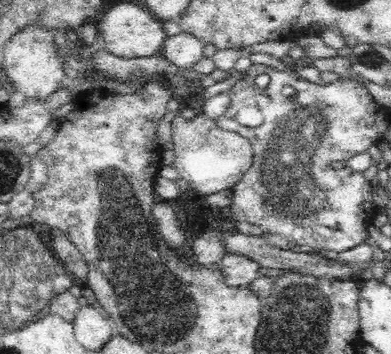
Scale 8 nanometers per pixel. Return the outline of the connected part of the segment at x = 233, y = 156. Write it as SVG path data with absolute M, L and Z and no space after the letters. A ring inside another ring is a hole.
M177 113L171 121L171 131L175 151L172 167L189 184L189 188L200 196L232 189L253 164L253 150L249 140L234 131L221 129L216 121L208 119L204 114L194 119L185 119Z

